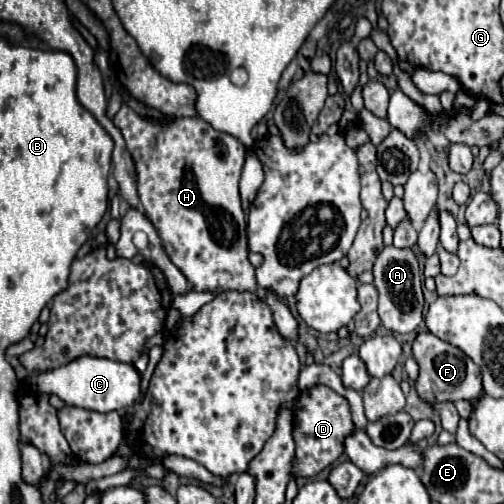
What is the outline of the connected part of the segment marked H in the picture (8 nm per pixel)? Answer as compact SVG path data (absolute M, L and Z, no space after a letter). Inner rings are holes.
M122 103L114 115L114 125L122 131L126 147L134 159L138 175L138 197L146 217L158 229L170 261L184 273L194 291L210 291L214 295L224 291L252 291L256 293L254 265L248 261L246 219L240 205L238 181L244 167L246 147L232 135L212 129L198 117L180 117L166 125L154 125L142 119L134 109Z

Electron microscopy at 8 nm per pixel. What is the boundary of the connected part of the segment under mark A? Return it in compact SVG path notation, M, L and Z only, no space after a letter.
M384 247L374 263L374 285L378 289L378 315L382 325L392 333L410 333L424 321L424 297L420 289L420 269L412 249Z

